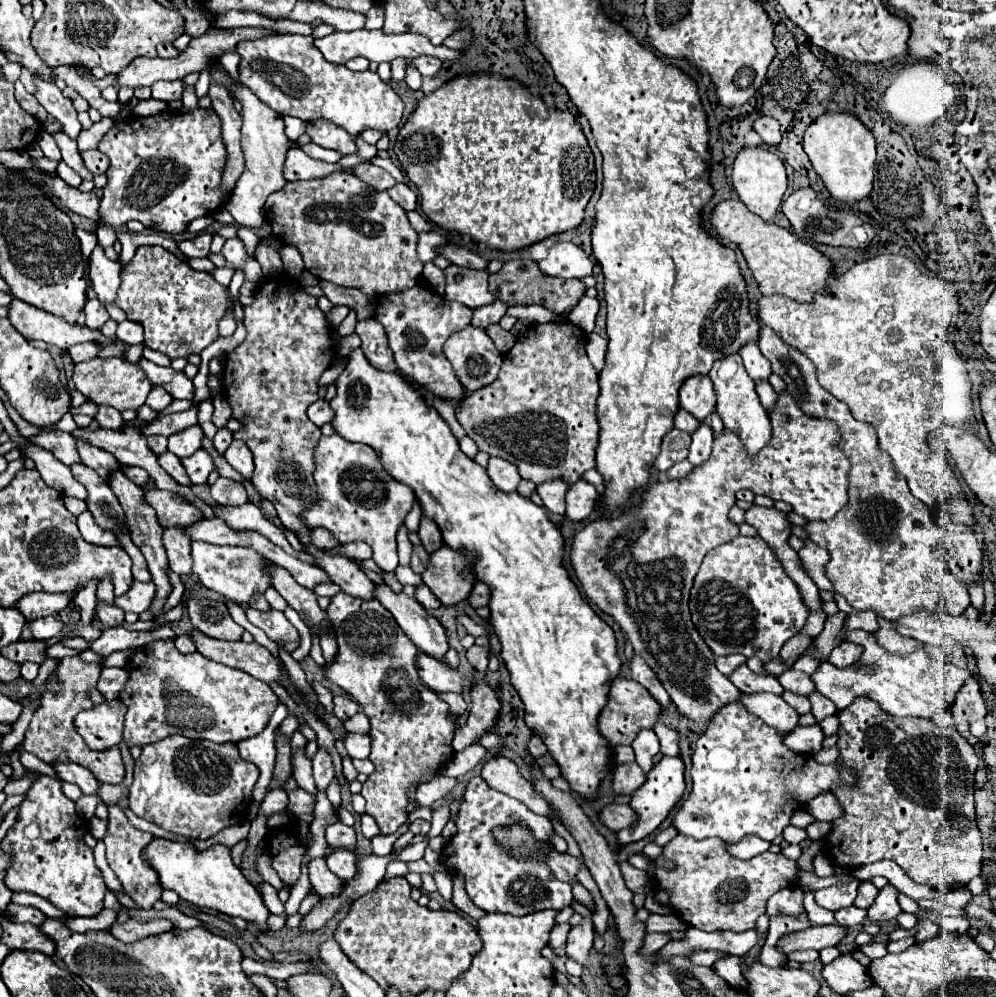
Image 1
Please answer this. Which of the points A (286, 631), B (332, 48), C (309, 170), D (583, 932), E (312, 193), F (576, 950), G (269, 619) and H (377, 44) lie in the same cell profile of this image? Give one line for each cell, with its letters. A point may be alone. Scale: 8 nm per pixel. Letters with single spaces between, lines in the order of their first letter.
A G
B H
C
D F
E

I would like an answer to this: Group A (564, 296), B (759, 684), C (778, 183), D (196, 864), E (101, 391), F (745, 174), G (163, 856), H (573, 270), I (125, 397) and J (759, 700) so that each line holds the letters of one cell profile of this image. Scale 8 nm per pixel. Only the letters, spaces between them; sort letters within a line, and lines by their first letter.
A
B
C F
D G
E I
H
J

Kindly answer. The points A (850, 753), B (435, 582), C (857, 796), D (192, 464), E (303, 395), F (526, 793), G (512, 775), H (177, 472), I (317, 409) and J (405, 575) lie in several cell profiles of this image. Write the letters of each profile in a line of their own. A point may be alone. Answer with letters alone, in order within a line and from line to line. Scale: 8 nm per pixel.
A C
B
D
E
F G
H
I
J

